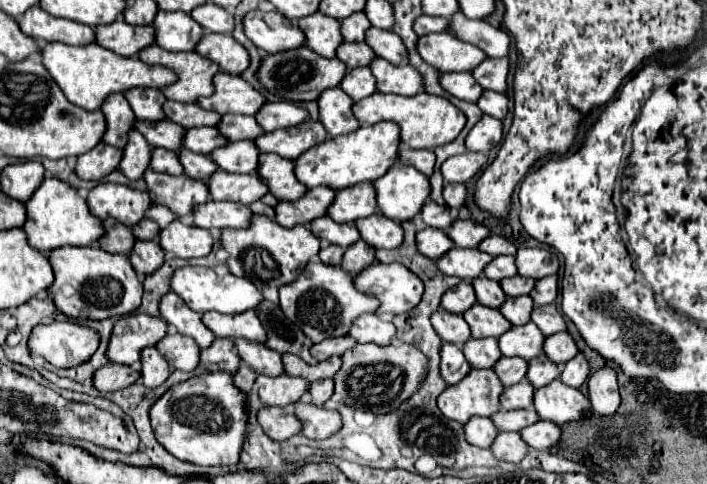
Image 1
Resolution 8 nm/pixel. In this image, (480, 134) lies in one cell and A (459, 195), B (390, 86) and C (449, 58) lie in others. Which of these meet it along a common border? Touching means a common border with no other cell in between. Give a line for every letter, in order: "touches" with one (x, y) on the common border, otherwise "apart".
A: apart
B: apart
C: apart

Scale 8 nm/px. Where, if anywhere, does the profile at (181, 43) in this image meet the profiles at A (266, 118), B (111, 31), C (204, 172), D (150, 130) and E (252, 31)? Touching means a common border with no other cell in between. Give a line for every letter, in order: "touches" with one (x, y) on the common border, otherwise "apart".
A: apart
B: touches (154, 34)
C: apart
D: apart
E: apart

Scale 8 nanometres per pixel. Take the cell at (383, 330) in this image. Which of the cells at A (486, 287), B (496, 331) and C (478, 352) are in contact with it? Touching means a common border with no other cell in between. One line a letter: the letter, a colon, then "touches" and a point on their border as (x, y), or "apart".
A: apart
B: apart
C: apart

